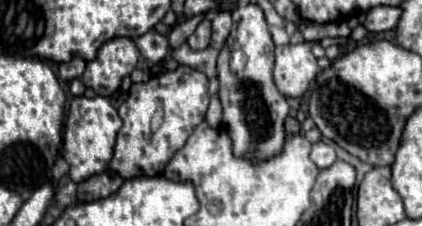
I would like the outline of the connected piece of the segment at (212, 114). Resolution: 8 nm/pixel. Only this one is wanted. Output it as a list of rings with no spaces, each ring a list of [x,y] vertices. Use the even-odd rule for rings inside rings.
[[[217,95],[211,97],[211,103],[209,103],[209,109],[207,109],[207,117],[205,121],[209,123],[209,127],[217,129],[221,125],[221,103],[217,99]]]

